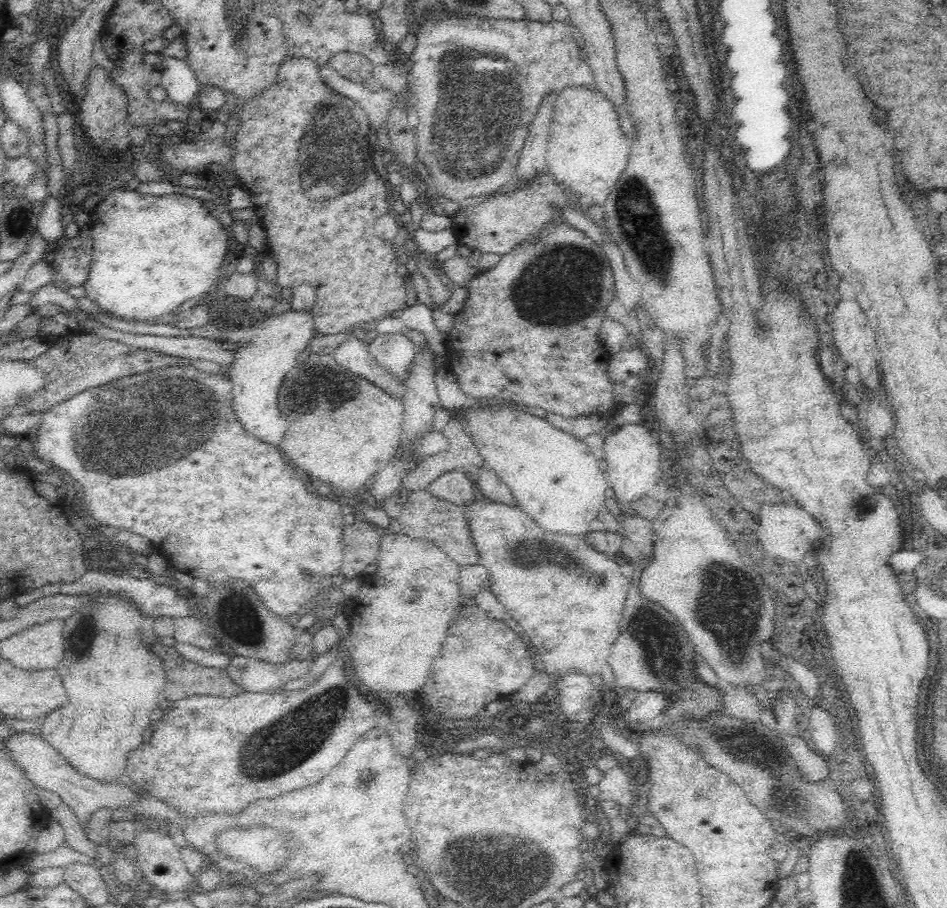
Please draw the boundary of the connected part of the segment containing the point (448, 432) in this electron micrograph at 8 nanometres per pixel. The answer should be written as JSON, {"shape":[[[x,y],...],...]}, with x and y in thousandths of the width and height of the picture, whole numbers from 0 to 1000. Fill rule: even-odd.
{"shape":[[[484,460],[473,461],[467,477],[473,483],[474,492],[470,497],[451,502],[444,513],[427,523],[423,529],[426,543],[449,540],[467,521],[477,518],[493,518],[497,521],[510,512],[507,497]]]}

